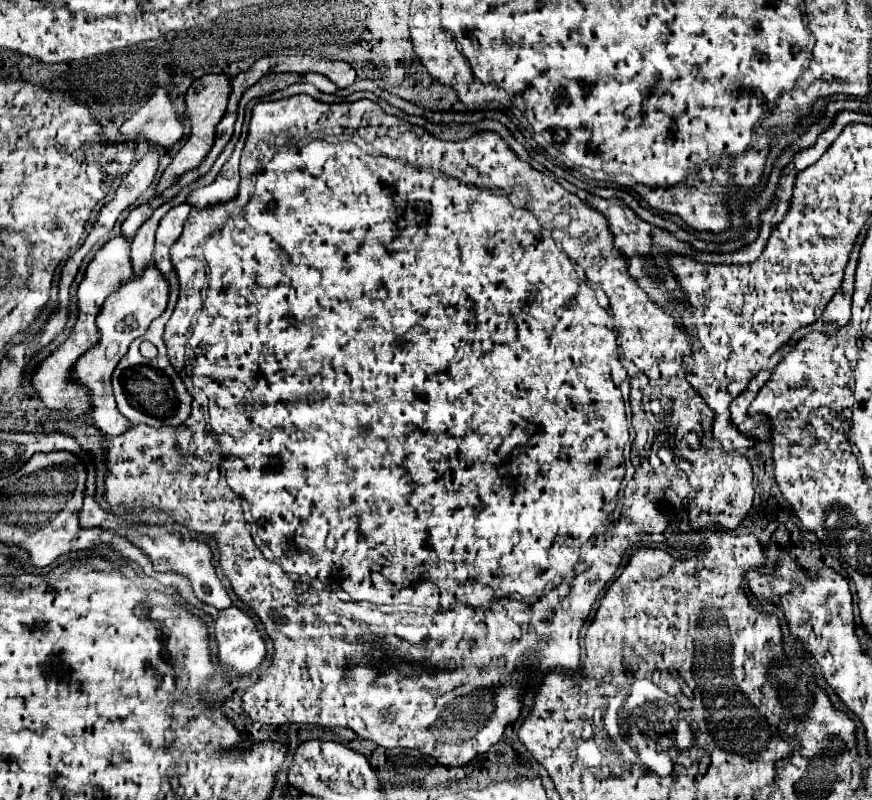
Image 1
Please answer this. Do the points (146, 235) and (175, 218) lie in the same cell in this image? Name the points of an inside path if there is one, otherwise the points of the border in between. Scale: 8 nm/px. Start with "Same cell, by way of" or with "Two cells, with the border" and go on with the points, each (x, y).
Two cells, with the border (152, 262), (156, 232), (159, 228), (161, 219), (168, 212)

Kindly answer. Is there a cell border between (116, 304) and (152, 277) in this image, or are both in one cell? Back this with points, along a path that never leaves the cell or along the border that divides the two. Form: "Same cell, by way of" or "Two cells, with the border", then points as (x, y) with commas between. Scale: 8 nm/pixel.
Same cell, by way of (134, 293)

